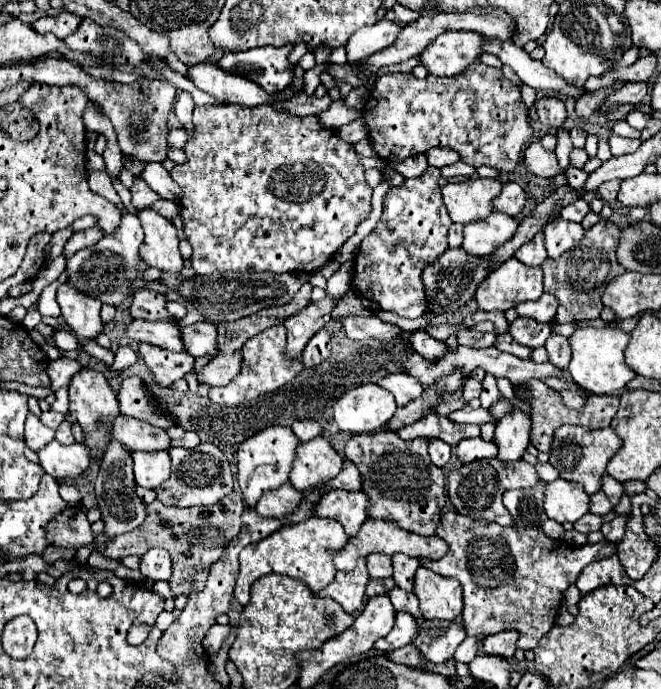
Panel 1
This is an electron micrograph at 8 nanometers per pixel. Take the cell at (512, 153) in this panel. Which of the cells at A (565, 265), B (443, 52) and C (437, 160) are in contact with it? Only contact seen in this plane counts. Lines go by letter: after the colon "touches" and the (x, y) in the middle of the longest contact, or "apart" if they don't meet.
A: apart
B: touches (454, 74)
C: touches (444, 147)

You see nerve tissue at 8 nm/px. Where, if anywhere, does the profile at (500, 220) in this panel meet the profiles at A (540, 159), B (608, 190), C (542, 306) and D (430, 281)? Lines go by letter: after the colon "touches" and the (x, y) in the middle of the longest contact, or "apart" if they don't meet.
A: apart
B: apart
C: apart
D: touches (470, 252)

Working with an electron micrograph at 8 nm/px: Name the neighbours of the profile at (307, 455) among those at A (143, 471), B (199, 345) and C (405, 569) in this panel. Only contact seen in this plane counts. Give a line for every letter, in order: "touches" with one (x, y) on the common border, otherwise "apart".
A: apart
B: apart
C: apart

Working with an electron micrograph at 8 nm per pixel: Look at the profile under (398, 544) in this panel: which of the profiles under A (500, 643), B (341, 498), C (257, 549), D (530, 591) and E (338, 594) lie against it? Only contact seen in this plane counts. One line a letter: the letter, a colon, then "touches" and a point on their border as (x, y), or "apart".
A: apart
B: touches (360, 528)
C: touches (336, 552)
D: touches (444, 554)
E: touches (354, 568)

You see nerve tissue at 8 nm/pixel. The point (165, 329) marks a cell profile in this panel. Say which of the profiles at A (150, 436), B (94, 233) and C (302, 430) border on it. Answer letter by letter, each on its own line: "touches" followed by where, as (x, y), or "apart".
A: apart
B: apart
C: apart

